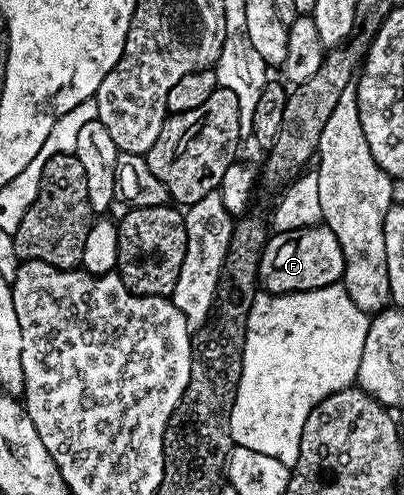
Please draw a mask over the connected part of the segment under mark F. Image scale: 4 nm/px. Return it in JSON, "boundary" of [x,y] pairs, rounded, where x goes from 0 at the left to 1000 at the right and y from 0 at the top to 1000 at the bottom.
{"boundary":[[[804,453],[755,457],[740,465],[693,465],[661,479],[639,535],[639,576],[661,594],[762,590],[844,572],[849,549],[851,517],[832,477]]]}

